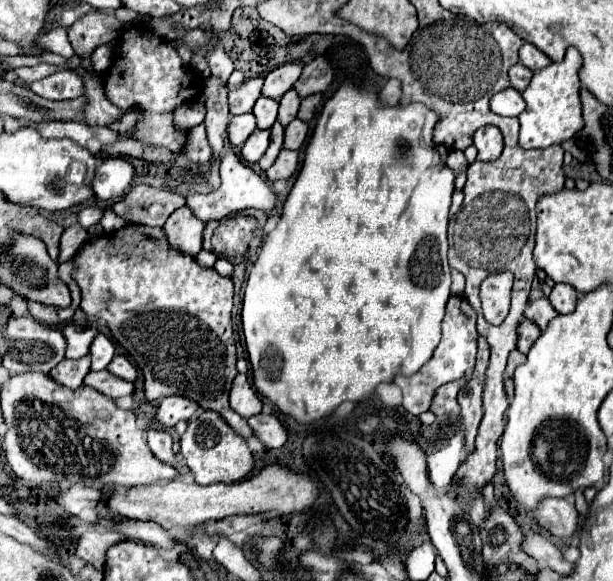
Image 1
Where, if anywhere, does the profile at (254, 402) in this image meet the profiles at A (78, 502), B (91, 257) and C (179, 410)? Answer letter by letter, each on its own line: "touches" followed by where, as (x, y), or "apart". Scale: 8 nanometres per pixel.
A: apart
B: touches (230, 404)
C: apart

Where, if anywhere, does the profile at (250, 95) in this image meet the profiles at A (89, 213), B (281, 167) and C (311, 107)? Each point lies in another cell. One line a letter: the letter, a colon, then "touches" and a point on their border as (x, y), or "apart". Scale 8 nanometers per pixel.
A: apart
B: apart
C: apart

